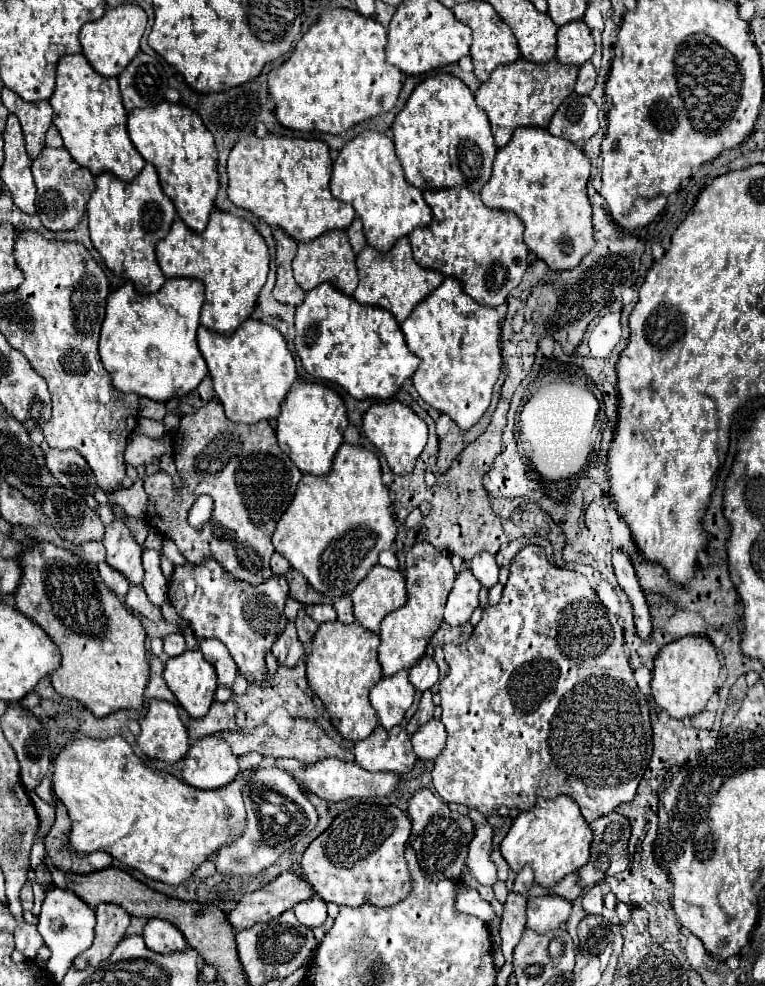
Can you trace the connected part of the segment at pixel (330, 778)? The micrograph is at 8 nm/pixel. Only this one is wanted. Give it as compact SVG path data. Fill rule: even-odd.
M326 758L322 762L310 764L306 772L294 776L302 790L310 790L316 796L330 800L330 802L340 802L348 798L370 798L370 796L386 796L400 784L400 776L390 774L390 772L368 772L360 768L356 762L346 762L340 758Z

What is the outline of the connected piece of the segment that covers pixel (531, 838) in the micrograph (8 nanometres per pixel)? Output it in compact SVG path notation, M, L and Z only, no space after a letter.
M560 794L554 800L536 802L536 806L528 812L520 812L502 840L500 850L514 872L520 872L526 864L530 864L534 870L534 880L548 888L558 884L566 874L574 874L586 866L592 836L592 828L580 814L580 806L576 806L572 798Z

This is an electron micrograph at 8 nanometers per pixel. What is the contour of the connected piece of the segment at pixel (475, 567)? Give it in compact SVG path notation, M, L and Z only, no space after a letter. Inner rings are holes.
M488 552L476 554L476 558L470 560L470 570L478 578L478 582L486 588L492 588L498 582L500 568L496 564L496 558L492 558L492 554L488 554Z

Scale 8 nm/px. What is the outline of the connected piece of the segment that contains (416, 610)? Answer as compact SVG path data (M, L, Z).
M416 542L406 556L406 588L408 600L402 608L390 612L382 620L380 632L380 648L378 648L378 662L382 666L384 676L392 676L398 670L410 670L424 654L430 636L442 624L442 612L446 598L454 586L456 572L450 562L450 554L436 550L428 542Z

